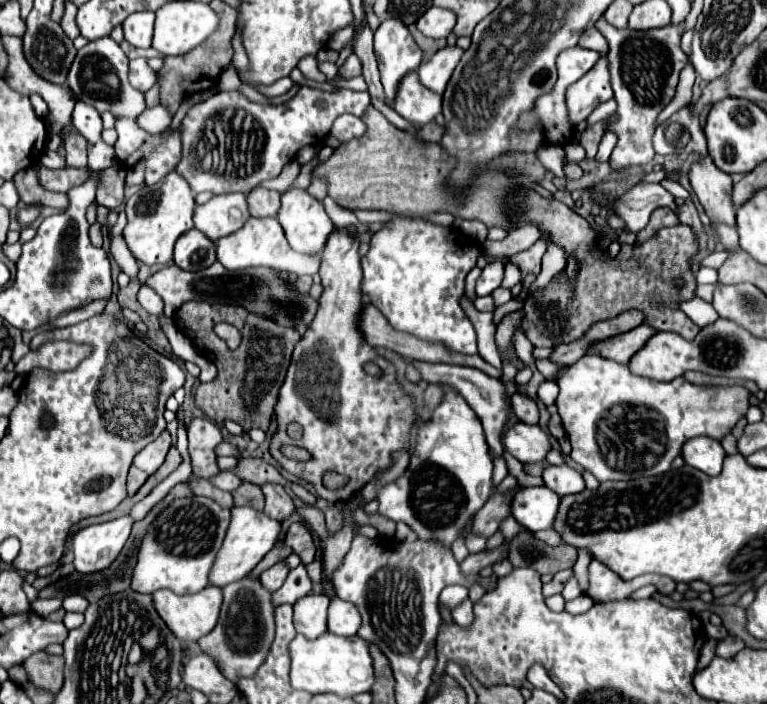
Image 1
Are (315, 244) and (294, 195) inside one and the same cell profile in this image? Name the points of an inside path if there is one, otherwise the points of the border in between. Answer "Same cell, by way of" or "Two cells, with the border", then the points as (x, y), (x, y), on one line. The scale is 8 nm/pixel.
Same cell, by way of (310, 239)

